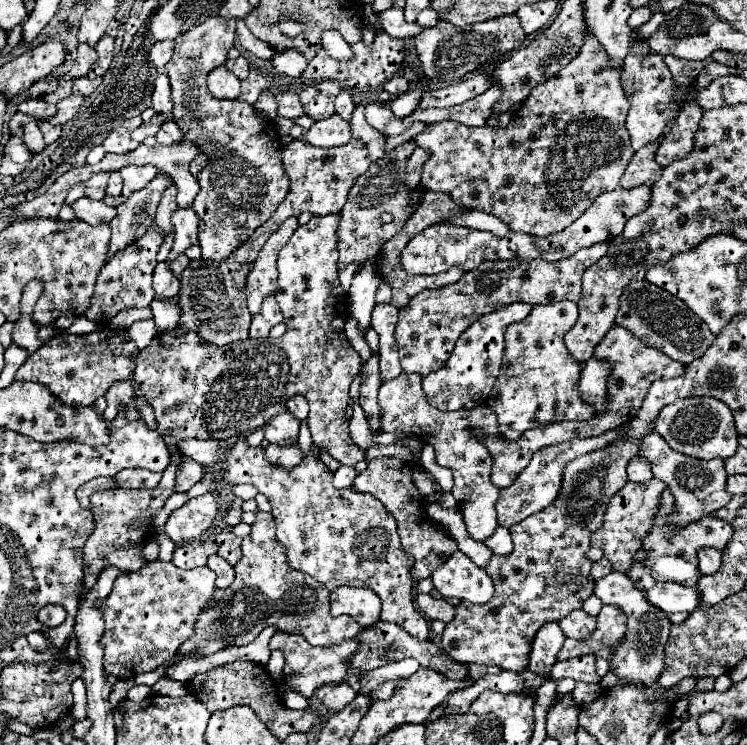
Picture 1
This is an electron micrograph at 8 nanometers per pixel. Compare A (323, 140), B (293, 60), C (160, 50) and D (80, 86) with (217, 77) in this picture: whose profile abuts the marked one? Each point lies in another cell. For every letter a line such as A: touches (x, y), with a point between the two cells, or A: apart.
A: apart
B: apart
C: apart
D: apart

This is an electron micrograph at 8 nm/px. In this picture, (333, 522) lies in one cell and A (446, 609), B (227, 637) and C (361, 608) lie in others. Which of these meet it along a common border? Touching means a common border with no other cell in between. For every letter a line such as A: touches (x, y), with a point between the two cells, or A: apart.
A: touches (419, 611)
B: touches (288, 561)
C: touches (365, 588)

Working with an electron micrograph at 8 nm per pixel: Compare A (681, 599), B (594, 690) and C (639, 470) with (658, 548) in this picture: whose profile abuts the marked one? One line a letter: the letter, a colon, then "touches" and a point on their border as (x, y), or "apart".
A: touches (676, 583)
B: apart
C: apart

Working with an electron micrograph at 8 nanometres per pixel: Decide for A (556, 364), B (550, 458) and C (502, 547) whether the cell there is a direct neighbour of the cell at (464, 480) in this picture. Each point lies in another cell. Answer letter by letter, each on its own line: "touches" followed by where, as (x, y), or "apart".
A: touches (495, 414)
B: touches (495, 508)
C: touches (492, 534)

